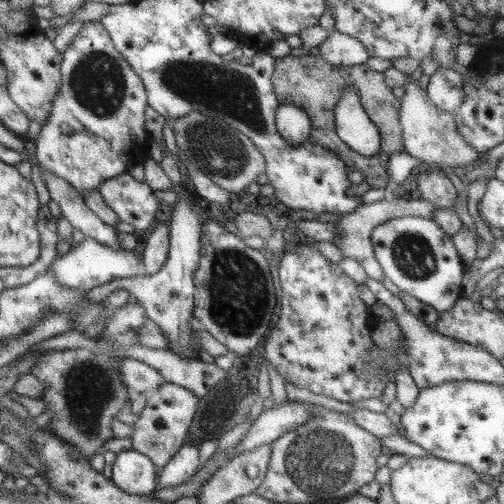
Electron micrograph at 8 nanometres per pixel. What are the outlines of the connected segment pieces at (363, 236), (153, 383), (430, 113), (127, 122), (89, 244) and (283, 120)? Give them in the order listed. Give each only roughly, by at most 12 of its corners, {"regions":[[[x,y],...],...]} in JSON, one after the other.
{"regions":[[[396,196],[361,204],[336,222],[336,245],[370,278],[385,272],[375,257],[372,231],[388,219],[431,218],[422,198]],[[120,357],[119,371],[133,394],[156,390],[163,376],[135,358]],[[417,82],[400,104],[405,151],[427,167],[468,168],[478,152]],[[86,22],[32,150],[83,196],[151,156],[142,79]],[[86,238],[50,270],[90,290],[134,278],[138,256]],[[292,104],[275,114],[279,134],[302,144],[311,136],[309,115]]]}

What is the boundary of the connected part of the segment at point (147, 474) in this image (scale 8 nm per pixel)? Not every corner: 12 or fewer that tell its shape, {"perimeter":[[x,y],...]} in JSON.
{"perimeter":[[133,449],[116,456],[112,480],[128,494],[158,488],[152,460]]}

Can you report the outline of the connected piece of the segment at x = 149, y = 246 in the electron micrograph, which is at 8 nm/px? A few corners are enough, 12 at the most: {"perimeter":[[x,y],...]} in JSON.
{"perimeter":[[160,224],[146,240],[145,277],[156,274],[168,258],[169,226]]}

